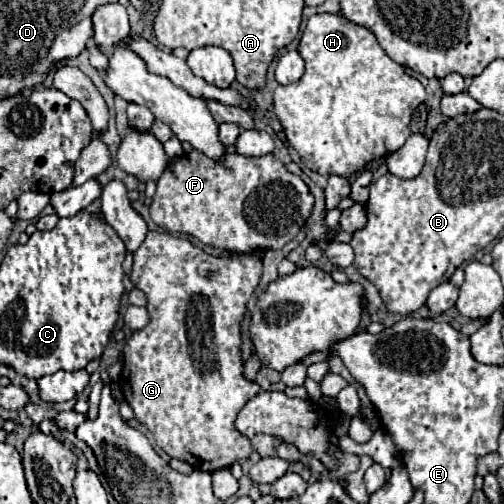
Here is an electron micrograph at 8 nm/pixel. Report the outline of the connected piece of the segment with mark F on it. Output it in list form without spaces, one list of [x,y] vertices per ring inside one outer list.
[[[192,150],[180,156],[176,164],[168,164],[164,176],[160,176],[150,216],[172,234],[190,234],[202,244],[228,252],[252,252],[256,248],[278,250],[294,240],[312,208],[314,196],[308,194],[306,182],[288,172],[274,154],[246,158],[226,152],[222,162],[216,162]]]

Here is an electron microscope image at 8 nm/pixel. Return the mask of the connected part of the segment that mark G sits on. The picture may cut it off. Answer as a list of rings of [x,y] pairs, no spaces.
[[[148,232],[146,240],[134,252],[130,280],[148,298],[150,322],[134,332],[124,346],[124,370],[120,390],[132,406],[134,416],[156,438],[156,444],[170,456],[188,462],[194,470],[214,472],[246,460],[254,446],[250,438],[234,426],[238,412],[250,398],[260,394],[260,386],[244,376],[240,322],[246,314],[246,302],[254,294],[262,276],[262,260],[254,254],[232,254],[218,258],[184,238],[166,232]]]

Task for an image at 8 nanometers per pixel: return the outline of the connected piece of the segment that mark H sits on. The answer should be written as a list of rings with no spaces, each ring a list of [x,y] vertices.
[[[314,14],[302,32],[298,52],[306,64],[306,72],[298,82],[274,90],[274,112],[284,128],[288,144],[310,170],[326,176],[336,174],[350,178],[350,174],[362,170],[368,162],[400,148],[412,134],[412,112],[426,100],[426,90],[380,48],[376,36],[368,28],[340,14]]]

